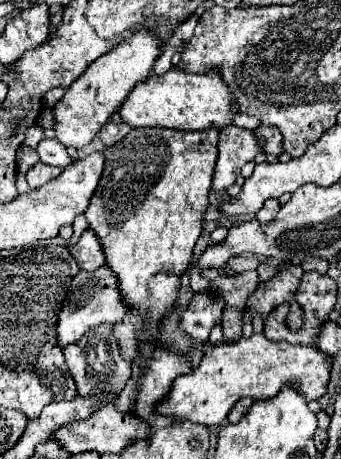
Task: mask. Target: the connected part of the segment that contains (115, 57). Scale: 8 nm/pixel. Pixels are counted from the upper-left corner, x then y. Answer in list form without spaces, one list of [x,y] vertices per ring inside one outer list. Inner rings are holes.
[[[134,31],[124,43],[108,51],[104,57],[98,57],[68,89],[66,95],[54,105],[54,131],[56,139],[66,147],[82,149],[86,147],[102,129],[102,125],[110,119],[116,107],[128,97],[138,81],[144,81],[156,57],[160,55],[162,41],[148,31]]]

